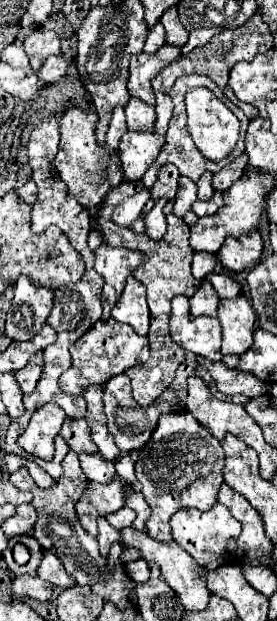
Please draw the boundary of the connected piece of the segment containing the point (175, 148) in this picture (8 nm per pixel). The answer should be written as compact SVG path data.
M184 75L184 77L176 79L174 87L170 89L170 97L172 97L172 101L174 101L174 115L172 115L172 119L170 119L170 127L168 127L168 133L166 133L166 145L164 145L164 149L160 151L158 159L154 161L154 165L152 165L152 167L146 171L146 175L142 177L142 181L146 183L146 187L152 187L152 185L154 185L154 181L156 181L156 173L158 173L160 165L164 165L164 163L172 163L172 165L176 165L176 167L178 167L178 171L180 171L180 175L184 175L184 177L188 177L188 179L192 179L192 181L198 181L198 179L200 179L200 175L202 175L204 171L218 173L220 169L224 169L226 165L230 165L238 155L242 155L242 153L244 153L244 137L246 137L248 123L250 123L250 119L246 119L246 117L240 117L242 131L240 131L240 139L238 139L238 143L236 143L234 151L232 151L226 159L222 159L220 163L208 161L208 159L206 159L206 157L196 149L196 145L194 145L194 141L190 139L190 135L188 135L188 131L186 131L186 125L184 125L184 123L186 123L184 95L186 95L186 91L188 91L188 89L192 89L192 87L194 87L194 79L198 79L198 81L200 81L200 77L196 77L196 75Z

